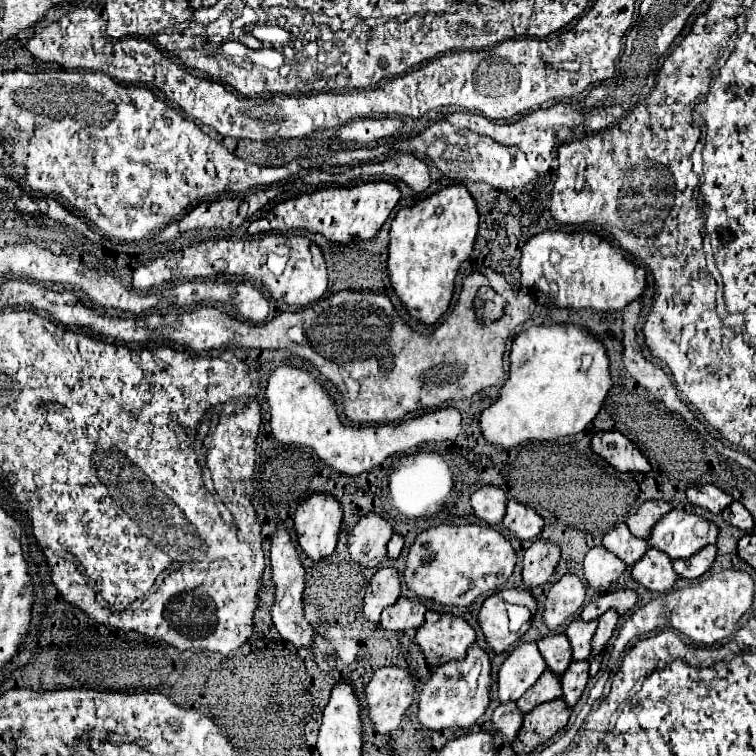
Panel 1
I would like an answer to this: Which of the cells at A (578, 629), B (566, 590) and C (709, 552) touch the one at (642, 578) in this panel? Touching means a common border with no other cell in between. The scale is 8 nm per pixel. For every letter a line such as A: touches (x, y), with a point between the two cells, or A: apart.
A: apart
B: apart
C: touches (673, 568)

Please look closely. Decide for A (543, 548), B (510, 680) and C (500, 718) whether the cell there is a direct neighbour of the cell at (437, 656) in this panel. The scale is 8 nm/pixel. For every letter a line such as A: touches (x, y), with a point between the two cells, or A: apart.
A: apart
B: apart
C: apart

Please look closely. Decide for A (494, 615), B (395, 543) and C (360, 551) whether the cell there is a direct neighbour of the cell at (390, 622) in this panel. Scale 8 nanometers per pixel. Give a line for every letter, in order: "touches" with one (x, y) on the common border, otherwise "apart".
A: apart
B: apart
C: apart

